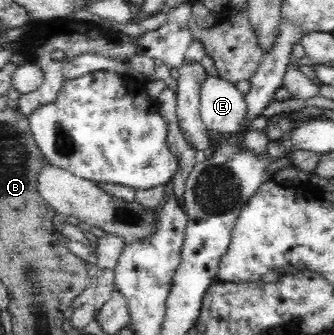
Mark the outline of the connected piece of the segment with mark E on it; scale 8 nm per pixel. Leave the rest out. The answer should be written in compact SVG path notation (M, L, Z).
M208 76L201 85L200 116L208 131L237 133L247 119L245 95L233 83Z

